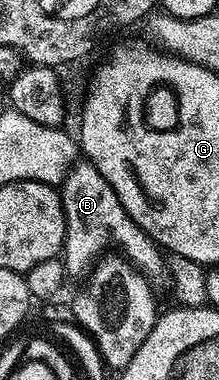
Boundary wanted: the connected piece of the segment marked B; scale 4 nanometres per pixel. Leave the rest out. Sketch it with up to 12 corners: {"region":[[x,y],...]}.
{"region":[[76,161],[58,188],[63,268],[82,280],[114,249],[149,281],[168,274],[159,244],[113,185]]}

